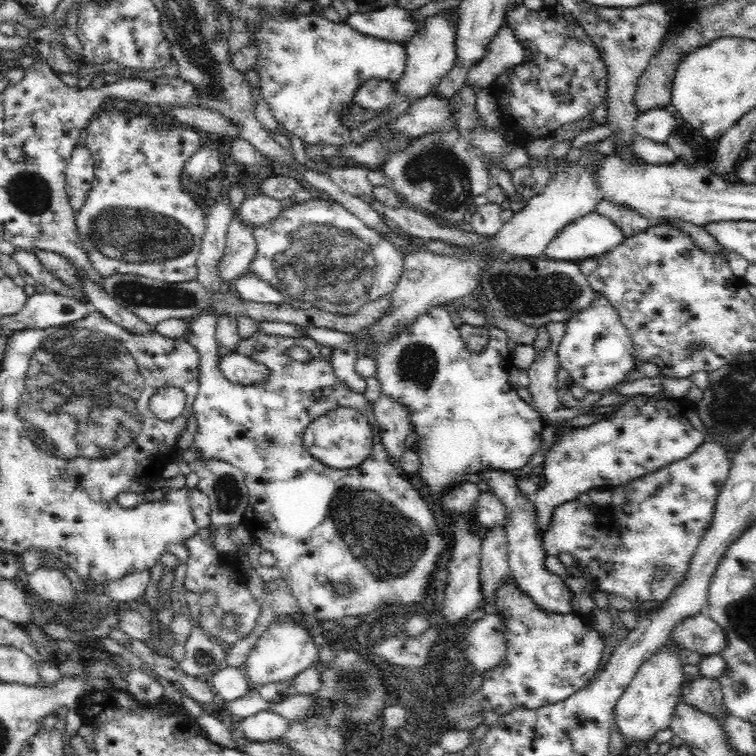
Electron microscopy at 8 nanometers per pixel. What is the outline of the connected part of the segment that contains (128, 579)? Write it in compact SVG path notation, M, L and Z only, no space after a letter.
M148 570L132 572L125 577L117 578L105 586L105 595L112 602L133 604L139 596L143 596L149 579Z

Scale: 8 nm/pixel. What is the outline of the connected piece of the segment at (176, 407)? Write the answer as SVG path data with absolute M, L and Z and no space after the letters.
M160 386L150 395L148 410L159 421L172 421L180 417L187 395L177 386Z

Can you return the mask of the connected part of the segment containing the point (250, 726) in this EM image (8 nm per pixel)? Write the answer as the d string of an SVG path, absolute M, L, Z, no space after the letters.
M268 709L240 720L241 735L254 742L276 742L288 728L288 721Z

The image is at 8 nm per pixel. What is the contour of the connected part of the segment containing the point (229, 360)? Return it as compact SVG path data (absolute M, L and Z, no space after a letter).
M222 352L218 367L222 369L228 381L245 387L265 381L270 375L268 365L246 358L237 352Z

